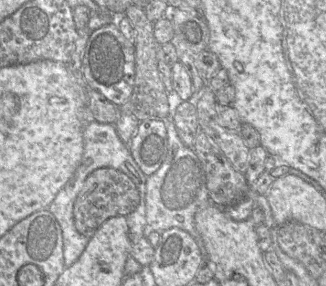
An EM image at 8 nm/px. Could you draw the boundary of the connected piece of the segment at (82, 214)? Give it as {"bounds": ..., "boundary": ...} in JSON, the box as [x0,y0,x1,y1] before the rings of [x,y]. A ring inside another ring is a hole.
{"bounds":[73,168,140,238],"boundary":[[[99,168],[86,178],[74,203],[73,216],[77,231],[90,238],[107,219],[127,216],[140,202],[140,194],[133,181],[114,168]]]}

